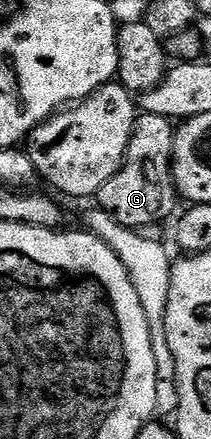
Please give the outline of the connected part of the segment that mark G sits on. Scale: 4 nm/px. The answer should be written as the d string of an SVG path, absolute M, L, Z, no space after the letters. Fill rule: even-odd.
M140 115L135 122L135 128L131 131L131 137L127 139L127 150L123 154L123 163L119 165L117 174L101 186L101 190L94 196L93 200L98 211L109 215L122 227L136 230L147 230L150 224L163 220L171 211L174 213L177 193L171 179L171 143L175 137L176 125L166 120L163 116Z

